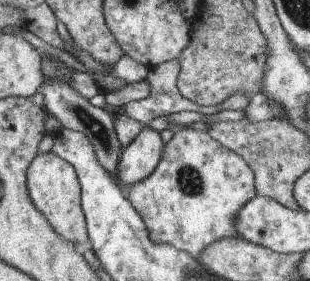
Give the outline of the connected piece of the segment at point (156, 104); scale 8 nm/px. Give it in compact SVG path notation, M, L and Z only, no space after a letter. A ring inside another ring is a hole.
M175 59L153 65L148 69L145 80L149 85L149 94L139 100L130 100L122 106L123 112L143 125L156 116L167 116L174 112L199 112L204 115L216 114L224 109L219 104L199 106L179 94L176 78L179 65Z

